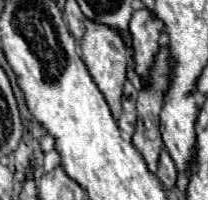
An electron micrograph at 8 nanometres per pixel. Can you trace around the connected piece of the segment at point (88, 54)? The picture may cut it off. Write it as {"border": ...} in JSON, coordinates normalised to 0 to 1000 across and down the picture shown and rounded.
{"border":[[[409,100],[409,180],[389,200],[389,290],[466,420],[476,460],[505,480],[543,590],[563,600],[582,580],[582,480],[591,480],[591,420],[601,420],[601,370],[611,370],[611,230],[553,150],[514,130],[476,130],[438,100]]]}

